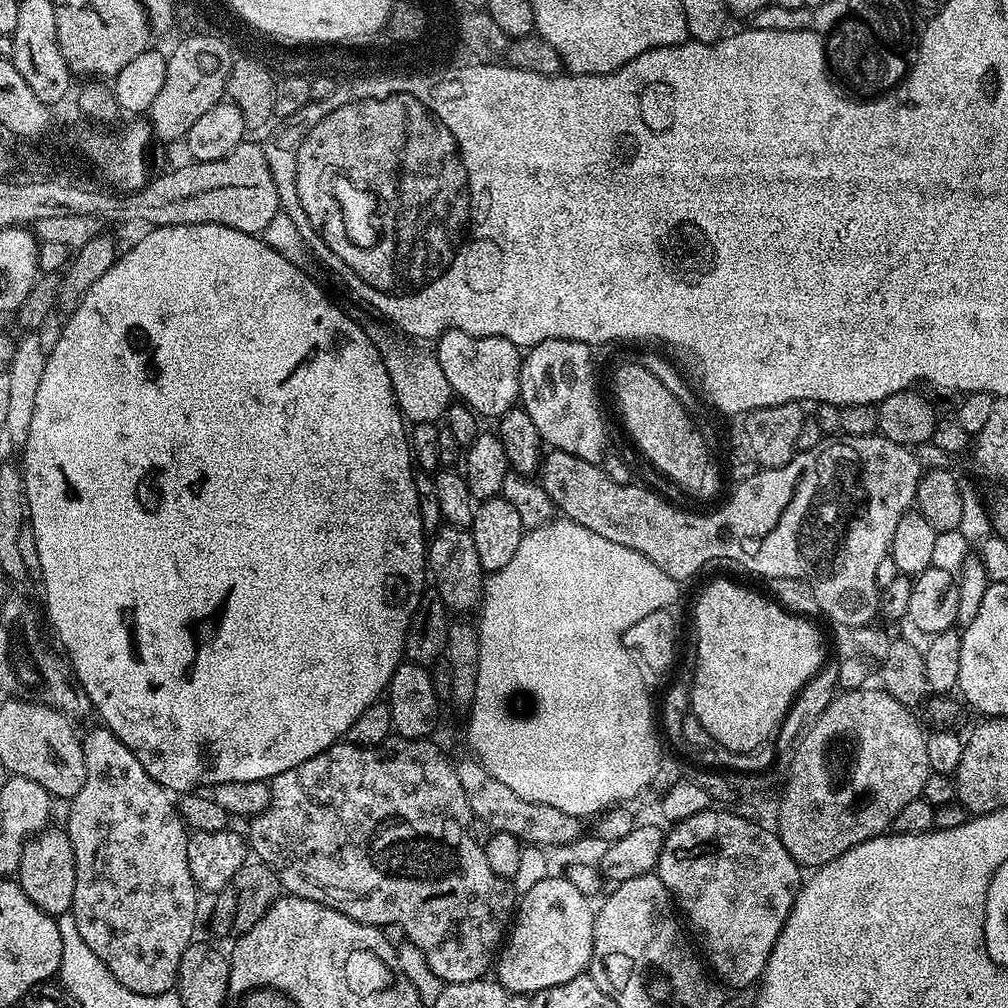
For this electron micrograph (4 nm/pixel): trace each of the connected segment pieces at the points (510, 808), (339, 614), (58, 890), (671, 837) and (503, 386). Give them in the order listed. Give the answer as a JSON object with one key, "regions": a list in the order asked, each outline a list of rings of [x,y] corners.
{"regions":[[[[467,758],[461,763],[457,763],[456,773],[458,782],[462,782],[462,790],[466,792],[466,798],[472,807],[473,817],[481,819],[485,823],[485,829],[492,832],[505,832],[514,834],[525,845],[539,845],[545,850],[560,848],[563,844],[572,844],[580,835],[584,828],[581,817],[571,816],[554,806],[545,804],[535,804],[529,800],[518,798],[510,786],[502,786],[498,778],[494,778],[475,758]]],[[[153,227],[153,228],[152,228],[152,229],[151,229],[151,231],[149,231],[149,232],[152,232],[152,233],[150,233],[150,234],[149,234],[149,236],[144,236],[144,237],[142,237],[142,238],[141,238],[141,240],[140,240],[140,244],[136,244],[136,245],[134,245],[134,246],[133,246],[133,248],[132,248],[132,249],[130,249],[130,250],[129,250],[129,252],[128,252],[128,253],[126,253],[126,254],[125,254],[125,256],[124,256],[124,253],[123,253],[123,255],[121,255],[121,256],[120,256],[120,257],[119,257],[119,259],[117,259],[117,262],[116,262],[116,265],[115,265],[115,266],[113,266],[113,267],[112,267],[112,268],[111,268],[111,269],[110,269],[110,270],[106,270],[106,274],[102,274],[102,278],[98,278],[98,282],[94,282],[94,286],[90,286],[90,290],[86,290],[86,291],[85,291],[85,292],[84,292],[84,297],[83,297],[83,298],[82,298],[82,302],[81,302],[81,303],[80,303],[80,305],[79,305],[79,306],[78,306],[78,310],[74,310],[74,311],[73,311],[73,312],[72,312],[72,313],[70,313],[70,315],[69,315],[69,316],[68,316],[68,317],[67,317],[67,319],[65,319],[65,320],[68,320],[68,321],[66,321],[66,322],[65,322],[65,324],[64,324],[64,329],[62,329],[62,330],[61,330],[61,332],[60,332],[60,337],[58,337],[58,338],[57,338],[57,340],[56,340],[56,345],[54,345],[54,346],[53,346],[53,348],[50,348],[50,351],[49,351],[49,352],[48,352],[48,353],[47,353],[47,356],[46,356],[46,359],[45,359],[45,361],[44,361],[44,369],[43,369],[43,370],[42,370],[42,382],[38,382],[38,395],[36,395],[36,397],[35,397],[35,398],[34,398],[34,418],[30,418],[30,434],[29,434],[29,435],[28,435],[28,437],[27,437],[27,438],[26,438],[26,442],[25,442],[25,443],[24,443],[24,444],[23,444],[23,445],[22,445],[22,452],[24,452],[24,460],[23,460],[23,459],[22,459],[22,471],[23,471],[23,474],[24,474],[24,498],[25,498],[25,501],[26,501],[26,516],[27,516],[27,519],[28,519],[28,520],[29,520],[29,521],[30,521],[30,527],[31,527],[31,529],[32,529],[32,533],[33,533],[33,534],[34,534],[34,542],[35,542],[35,543],[36,543],[36,545],[37,545],[37,546],[38,546],[38,562],[39,562],[39,563],[40,563],[40,570],[39,570],[39,573],[38,573],[38,576],[39,576],[39,579],[40,579],[40,578],[42,578],[42,579],[44,579],[44,596],[45,596],[45,598],[46,598],[46,599],[48,599],[48,620],[49,620],[49,622],[50,622],[50,623],[52,623],[52,628],[53,628],[53,630],[54,630],[54,631],[56,631],[56,636],[57,636],[57,638],[58,638],[58,639],[60,639],[60,644],[61,644],[61,645],[60,645],[60,644],[59,644],[59,647],[60,647],[60,648],[61,648],[61,649],[63,649],[63,651],[64,651],[64,652],[65,652],[65,653],[66,653],[66,660],[67,660],[67,663],[68,663],[68,664],[69,664],[69,665],[70,665],[70,671],[71,671],[71,673],[72,673],[72,675],[73,675],[73,677],[74,677],[74,679],[75,679],[75,681],[76,681],[76,683],[77,683],[77,685],[78,685],[78,687],[79,687],[79,689],[80,689],[80,691],[82,691],[82,692],[85,692],[85,694],[87,694],[87,696],[88,696],[88,700],[89,700],[89,702],[91,702],[91,703],[92,703],[92,706],[93,706],[93,709],[94,709],[94,712],[95,712],[95,715],[97,715],[97,714],[98,714],[98,715],[100,715],[100,716],[101,716],[101,718],[102,718],[102,719],[104,719],[104,720],[101,720],[101,721],[102,721],[102,724],[103,724],[103,727],[105,727],[105,728],[108,728],[108,729],[109,729],[109,730],[110,730],[110,731],[112,731],[112,733],[114,733],[114,735],[116,735],[116,736],[117,736],[117,738],[119,738],[119,739],[120,739],[120,740],[121,740],[121,741],[122,741],[122,742],[123,742],[123,743],[124,743],[124,745],[125,745],[125,746],[126,746],[126,747],[128,747],[128,748],[129,748],[129,749],[130,749],[130,750],[131,750],[131,751],[132,751],[132,752],[133,752],[133,754],[135,754],[135,756],[136,756],[136,757],[137,757],[137,758],[138,758],[138,762],[142,762],[142,766],[143,766],[143,767],[144,767],[144,769],[145,769],[145,770],[146,770],[146,774],[150,774],[150,778],[154,778],[154,779],[155,779],[155,780],[157,780],[157,781],[158,781],[158,783],[159,783],[159,784],[160,784],[160,785],[161,785],[161,786],[162,786],[162,787],[163,787],[163,788],[166,788],[166,789],[168,789],[168,791],[169,791],[169,793],[172,793],[172,794],[188,794],[188,793],[191,793],[191,792],[192,792],[192,791],[193,791],[193,790],[200,790],[200,789],[203,789],[203,788],[200,788],[200,787],[202,787],[202,786],[203,786],[203,784],[205,784],[205,786],[211,786],[211,785],[214,785],[214,784],[221,784],[221,783],[222,783],[222,782],[230,782],[230,781],[231,781],[231,780],[233,780],[233,781],[234,781],[234,782],[246,782],[246,781],[247,781],[247,780],[263,780],[263,781],[265,781],[265,782],[268,782],[268,781],[271,781],[271,779],[272,779],[272,777],[273,777],[273,776],[277,776],[277,775],[278,775],[278,774],[282,774],[282,773],[283,773],[283,772],[285,772],[285,771],[286,771],[286,770],[290,770],[290,769],[291,769],[291,768],[293,768],[293,767],[294,767],[294,766],[302,766],[302,762],[306,762],[306,761],[307,761],[307,760],[309,760],[309,759],[310,759],[310,758],[314,758],[314,757],[315,757],[315,756],[317,756],[317,755],[318,755],[318,754],[322,754],[322,750],[326,750],[326,749],[327,749],[327,748],[328,748],[328,747],[330,747],[330,746],[331,746],[331,745],[332,745],[332,744],[335,744],[335,743],[337,743],[337,741],[339,741],[339,740],[340,740],[340,739],[341,739],[341,738],[344,738],[344,737],[347,737],[347,734],[348,734],[348,731],[349,731],[349,730],[350,730],[350,726],[351,726],[351,724],[353,724],[353,723],[354,723],[354,722],[355,722],[355,721],[356,721],[356,719],[358,719],[358,718],[359,718],[359,716],[360,716],[360,715],[362,715],[362,710],[366,710],[366,706],[370,706],[370,705],[371,705],[371,704],[375,704],[375,703],[377,703],[377,701],[379,701],[379,700],[380,700],[380,699],[381,699],[381,697],[383,697],[383,696],[384,696],[384,695],[385,695],[385,693],[387,693],[387,691],[388,691],[388,683],[389,683],[389,682],[390,682],[390,678],[391,678],[391,677],[392,677],[392,675],[393,675],[393,674],[394,674],[394,670],[395,670],[395,669],[396,669],[396,668],[397,668],[397,667],[398,667],[398,665],[400,665],[400,663],[401,663],[401,662],[402,662],[402,657],[403,657],[403,656],[404,656],[404,639],[405,639],[405,638],[406,638],[406,634],[407,634],[407,633],[408,633],[408,627],[409,627],[409,626],[410,626],[410,622],[411,622],[411,621],[412,621],[412,616],[413,616],[413,614],[415,614],[415,613],[416,613],[416,608],[417,608],[417,607],[418,607],[418,606],[419,606],[419,605],[420,605],[420,598],[421,598],[421,596],[423,596],[423,595],[424,595],[424,593],[425,593],[425,591],[426,591],[426,585],[424,585],[424,580],[425,580],[425,584],[426,584],[426,533],[425,533],[425,531],[424,531],[424,527],[423,527],[423,526],[422,526],[422,518],[421,518],[421,517],[420,517],[420,511],[419,511],[419,510],[418,510],[418,494],[417,494],[417,493],[416,493],[416,478],[415,478],[415,475],[414,475],[414,457],[413,457],[413,454],[412,454],[412,449],[411,449],[411,447],[410,447],[410,432],[409,432],[409,429],[408,429],[408,428],[407,428],[407,427],[406,427],[406,421],[405,421],[405,419],[404,419],[404,415],[403,415],[403,414],[402,414],[402,413],[401,413],[401,412],[400,412],[400,407],[399,407],[399,406],[398,406],[398,402],[397,402],[397,401],[396,401],[396,395],[395,395],[395,394],[394,394],[394,386],[393,386],[393,385],[392,385],[392,383],[391,383],[391,382],[390,382],[390,374],[386,374],[386,366],[385,366],[385,365],[384,365],[384,362],[383,362],[383,360],[381,360],[381,359],[380,359],[380,351],[378,351],[378,350],[377,350],[377,348],[376,348],[376,344],[375,344],[375,343],[374,343],[374,342],[373,342],[373,340],[372,340],[372,339],[371,339],[371,338],[369,338],[369,336],[368,336],[368,333],[367,333],[367,331],[365,331],[365,329],[364,329],[364,328],[363,328],[363,327],[361,327],[361,328],[359,328],[359,326],[358,326],[358,325],[356,325],[356,324],[355,324],[355,322],[354,322],[354,321],[352,321],[352,320],[351,320],[351,318],[350,318],[350,317],[348,317],[348,316],[347,316],[347,314],[346,314],[346,313],[344,313],[344,312],[343,312],[343,310],[342,310],[342,309],[340,309],[340,308],[339,308],[339,306],[338,306],[338,305],[336,305],[336,304],[335,304],[335,302],[334,302],[334,301],[332,301],[332,300],[331,300],[331,298],[330,298],[330,297],[328,297],[328,296],[327,296],[327,294],[326,294],[326,293],[324,293],[324,292],[323,292],[323,290],[322,290],[322,289],[320,289],[320,288],[319,288],[319,286],[318,286],[318,285],[316,285],[316,284],[315,284],[315,282],[314,282],[314,281],[312,281],[312,280],[311,280],[311,278],[310,278],[310,277],[308,277],[308,276],[307,276],[307,274],[306,274],[306,273],[304,273],[304,271],[305,271],[305,269],[304,269],[304,268],[303,268],[303,267],[301,267],[301,265],[298,265],[298,264],[292,264],[292,263],[290,263],[290,261],[289,261],[289,260],[287,260],[287,259],[286,259],[286,258],[282,258],[282,254],[278,254],[278,253],[277,253],[277,252],[276,252],[276,251],[274,251],[274,249],[272,249],[272,248],[271,248],[271,246],[269,246],[269,245],[268,245],[268,244],[265,244],[265,243],[264,243],[264,241],[263,241],[263,239],[261,239],[261,237],[260,237],[260,236],[259,236],[259,235],[256,235],[256,234],[253,234],[253,233],[251,233],[251,232],[239,232],[239,231],[238,231],[238,230],[234,230],[234,229],[233,229],[233,228],[220,228],[220,229],[219,229],[219,232],[218,232],[218,234],[220,234],[220,236],[188,236],[188,235],[192,235],[192,234],[182,234],[182,232],[181,232],[181,229],[178,229],[178,228],[158,228],[158,227]]],[[[49,826],[24,843],[18,883],[26,898],[30,898],[30,902],[34,902],[34,906],[38,906],[38,910],[47,916],[59,918],[71,913],[74,902],[74,850],[67,831],[60,829],[59,832],[55,826]]],[[[709,810],[671,825],[654,871],[662,878],[679,911],[681,908],[696,927],[713,970],[732,990],[739,990],[753,987],[763,977],[770,950],[774,950],[774,942],[778,942],[778,934],[782,934],[782,926],[802,887],[802,869],[790,858],[775,831],[738,817],[732,810],[716,811],[720,812]]],[[[455,328],[435,341],[434,355],[446,382],[450,382],[453,393],[477,417],[499,418],[517,407],[520,398],[521,349],[514,342],[497,336],[471,336]]]]}

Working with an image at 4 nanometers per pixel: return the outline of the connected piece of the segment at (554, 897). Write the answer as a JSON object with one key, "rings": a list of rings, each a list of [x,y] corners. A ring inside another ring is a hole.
{"rings":[[[550,874],[519,899],[515,922],[496,960],[497,983],[503,985],[511,995],[532,996],[551,986],[561,985],[571,978],[583,975],[591,965],[593,954],[593,922],[595,913],[589,897],[578,891],[565,876]]]}

